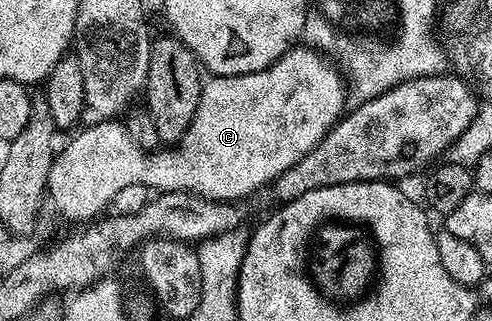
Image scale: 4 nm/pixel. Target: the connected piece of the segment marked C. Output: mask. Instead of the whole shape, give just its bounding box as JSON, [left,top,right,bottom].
[46,45,347,225]

